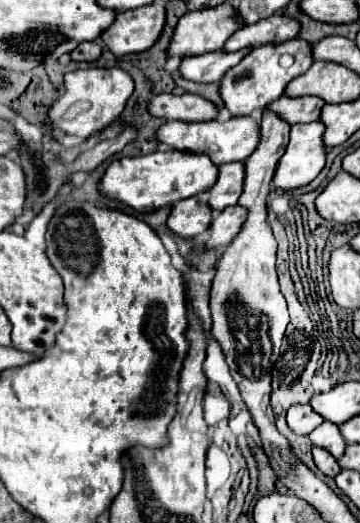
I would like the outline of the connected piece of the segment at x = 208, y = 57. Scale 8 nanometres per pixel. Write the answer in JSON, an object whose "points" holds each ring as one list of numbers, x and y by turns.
{"points":[[208,52,204,56,190,56,180,64,180,76,192,82,220,82,220,76,232,66,236,66,248,52,232,52,232,56,220,56,220,52]]}

